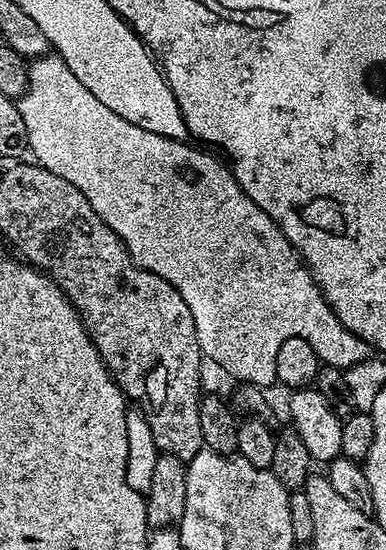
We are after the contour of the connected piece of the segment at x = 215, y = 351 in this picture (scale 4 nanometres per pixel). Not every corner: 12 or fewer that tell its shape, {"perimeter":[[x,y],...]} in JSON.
{"perimeter":[[55,55],[18,99],[194,315],[201,354],[277,384],[306,339],[369,359],[219,156],[142,131]]}

